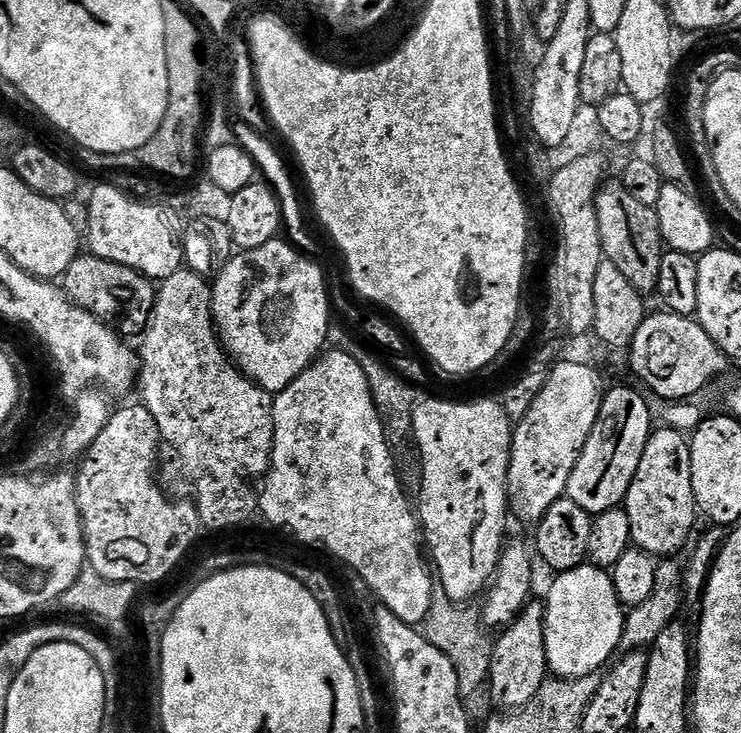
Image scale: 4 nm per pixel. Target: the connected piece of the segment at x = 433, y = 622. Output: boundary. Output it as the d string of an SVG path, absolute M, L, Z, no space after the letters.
M439 580L433 581L430 614L427 615L422 625L423 634L430 644L442 650L453 663L455 673L458 674L461 697L466 697L485 685L492 670L494 644L491 637L486 636L487 631L483 623L481 607L474 605L456 603L446 594L445 587Z

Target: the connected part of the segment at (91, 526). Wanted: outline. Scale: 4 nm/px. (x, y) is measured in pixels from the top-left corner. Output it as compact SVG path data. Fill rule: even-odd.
M135 403L128 404L125 408L117 407L113 411L106 430L102 430L102 434L94 438L94 442L84 453L84 465L74 479L80 521L84 527L84 545L88 551L87 563L91 571L114 582L133 580L138 586L144 586L166 579L179 566L180 559L196 540L200 515L196 513L195 503L175 504L174 501L167 500L163 490L156 485L156 480L152 477L152 459L155 458L156 451L162 448L158 422L154 422L154 414L150 414L143 403Z

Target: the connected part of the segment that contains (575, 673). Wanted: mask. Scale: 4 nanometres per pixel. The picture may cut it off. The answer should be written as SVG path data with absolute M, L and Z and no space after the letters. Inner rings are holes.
M585 562L555 579L548 588L548 600L543 601L548 671L562 680L595 676L617 655L626 609L614 590L611 575L603 568Z

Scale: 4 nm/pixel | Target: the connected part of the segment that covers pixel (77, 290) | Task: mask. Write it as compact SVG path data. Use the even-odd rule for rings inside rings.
M80 254L64 272L62 287L68 299L82 310L94 314L94 318L113 328L121 337L139 337L152 320L157 285L130 266L122 266L91 254Z

